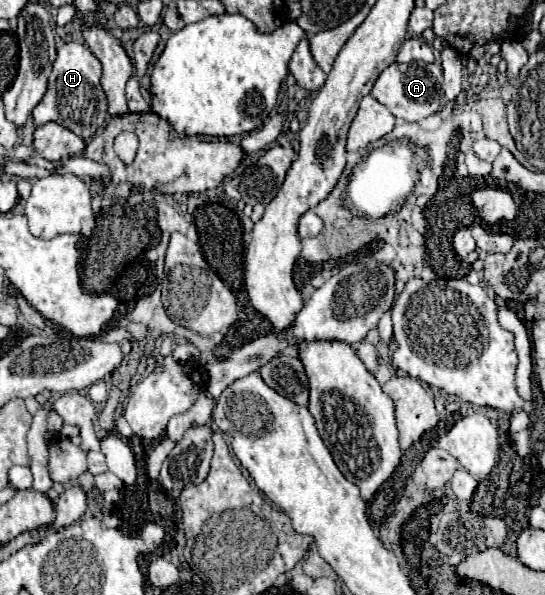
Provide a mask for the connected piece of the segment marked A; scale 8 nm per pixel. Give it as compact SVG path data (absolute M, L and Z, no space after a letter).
M424 61L392 63L388 69L380 73L372 89L372 95L382 105L386 105L394 117L400 117L410 123L422 121L424 117L436 113L440 107L440 93L442 93L442 69L434 63Z

